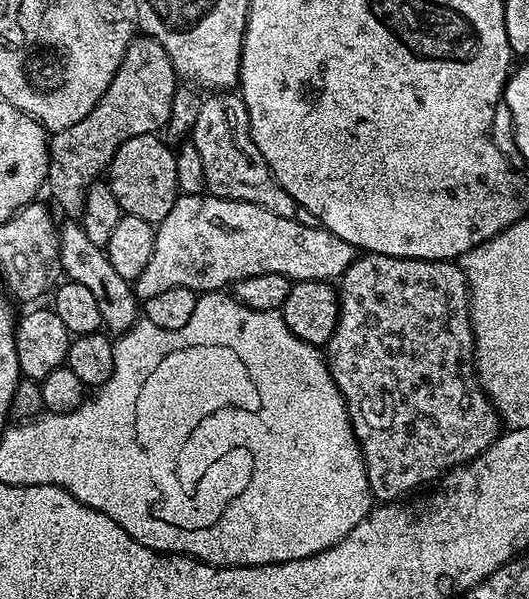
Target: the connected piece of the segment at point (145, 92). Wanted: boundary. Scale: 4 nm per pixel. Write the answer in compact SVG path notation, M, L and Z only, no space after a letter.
M135 36L124 52L124 60L120 60L120 68L116 68L116 76L112 76L112 84L108 84L108 92L100 96L96 108L84 120L76 120L72 128L57 131L49 139L48 194L50 190L68 216L81 215L87 192L109 171L112 156L116 156L116 148L124 140L163 129L169 119L175 87L176 75L168 52L160 48L155 38Z

